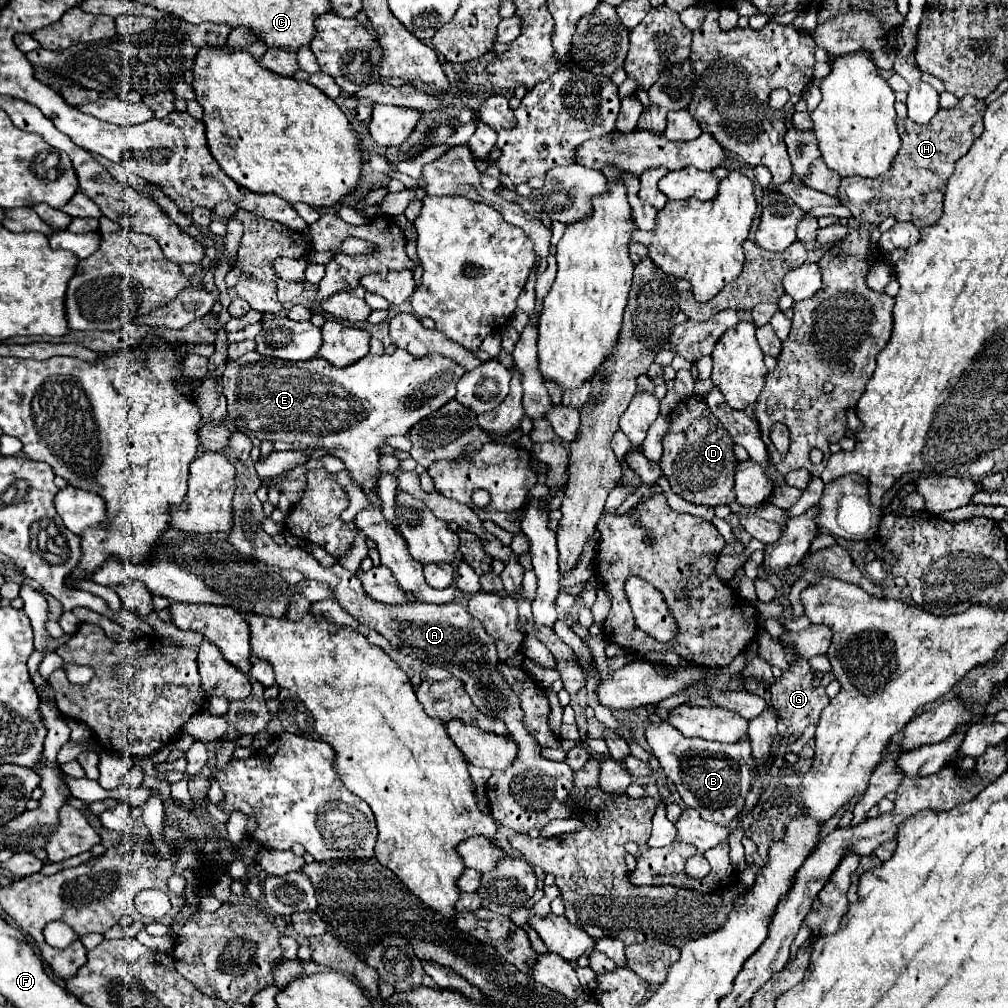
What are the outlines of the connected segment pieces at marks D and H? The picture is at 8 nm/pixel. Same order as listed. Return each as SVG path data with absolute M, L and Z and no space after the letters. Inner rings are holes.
M692 395L676 405L676 409L670 413L670 427L666 437L662 439L662 459L660 467L664 475L670 481L670 487L676 495L690 503L700 503L700 505L730 505L734 501L734 471L736 471L736 457L734 457L734 441L730 433L722 427L722 423L708 411L706 401L700 395Z
M962 97L956 107L940 109L928 125L916 125L910 119L898 119L898 133L902 139L902 147L896 153L890 169L886 175L880 175L876 179L864 179L864 177L842 177L838 199L842 205L846 205L858 223L872 223L880 225L886 217L896 217L898 221L910 221L916 227L930 227L942 217L944 207L944 191L948 179L954 175L956 161L968 153L976 137L982 133L982 117L986 111L986 103L976 97Z

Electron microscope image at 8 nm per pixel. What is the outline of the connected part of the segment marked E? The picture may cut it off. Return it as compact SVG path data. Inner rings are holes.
M248 351L226 363L222 383L224 397L228 399L228 419L234 423L236 431L242 431L248 437L274 443L276 433L294 433L292 425L318 427L318 433L322 435L316 439L316 445L344 463L352 481L360 485L368 501L368 507L354 517L356 529L376 543L382 565L392 569L404 591L414 593L422 603L442 605L454 599L455 587L437 590L426 585L423 564L410 555L408 543L400 531L384 519L382 501L376 491L382 455L378 449L386 445L388 437L408 435L412 425L452 401L460 375L464 375L464 369L442 355L416 359L410 353L368 353L348 367L334 367L320 357L292 363L286 359L264 357L258 351Z

